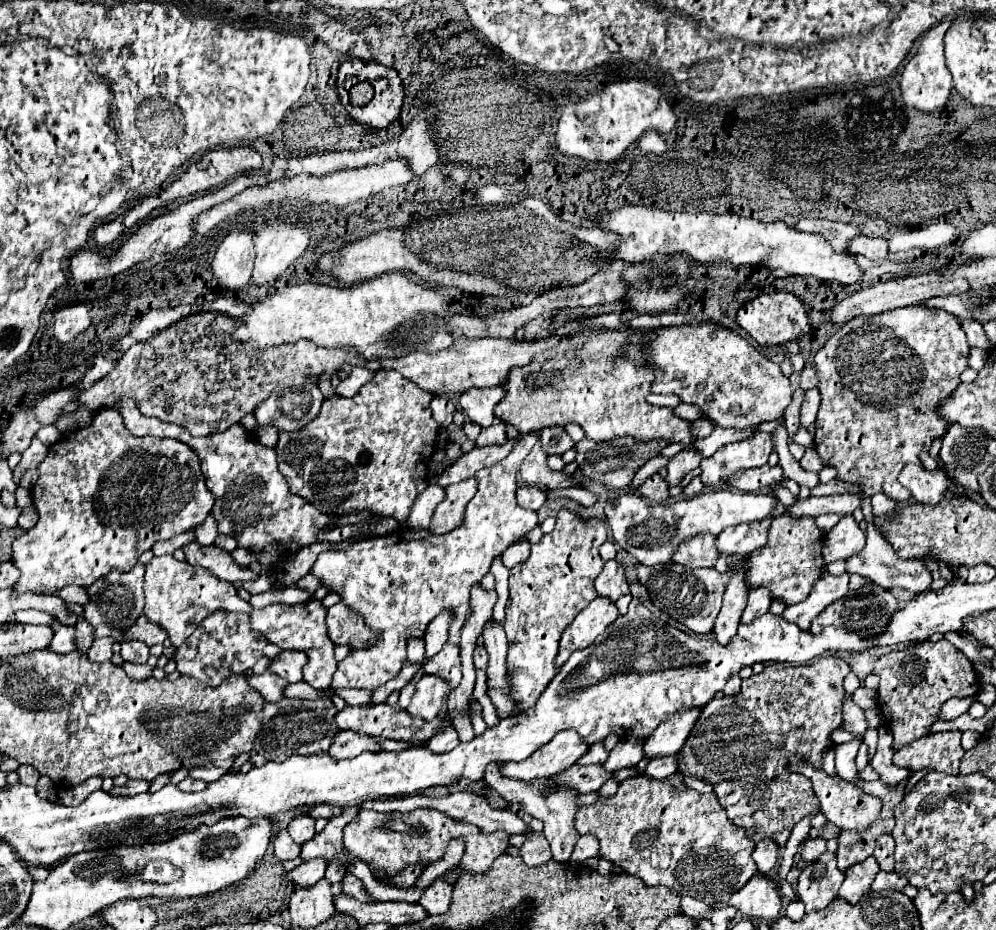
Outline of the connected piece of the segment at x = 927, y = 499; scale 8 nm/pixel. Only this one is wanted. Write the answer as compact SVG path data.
M905 465L903 473L899 473L899 483L911 491L915 501L925 505L935 505L939 503L939 497L943 497L949 479L939 469L929 471L921 465Z

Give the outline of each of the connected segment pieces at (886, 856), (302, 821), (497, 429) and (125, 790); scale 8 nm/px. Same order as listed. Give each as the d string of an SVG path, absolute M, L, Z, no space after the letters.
M881 835L877 839L873 855L883 871L893 871L893 851L895 851L895 839L891 835Z
M297 815L287 827L291 839L299 845L305 845L315 835L315 819L311 815Z
M495 423L487 429L481 429L481 433L475 439L477 447L487 447L487 445L503 445L507 441L507 433L505 433L505 425L503 423Z
M127 781L127 785L123 785L123 787L113 787L111 793L113 795L137 795L147 789L149 789L147 781Z

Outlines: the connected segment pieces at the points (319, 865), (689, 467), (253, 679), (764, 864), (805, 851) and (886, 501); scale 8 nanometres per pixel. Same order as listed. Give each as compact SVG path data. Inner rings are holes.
M311 859L311 861L305 861L303 865L299 865L297 869L289 871L289 879L293 881L293 885L299 885L299 887L311 887L315 885L315 881L323 879L327 871L327 859Z
M685 449L685 451L681 451L681 453L675 455L675 457L671 459L671 463L667 465L667 483L669 483L669 485L679 485L681 479L683 479L689 471L693 471L693 469L699 467L699 463L701 463L701 453L697 453L695 449Z
M261 673L261 675L249 675L249 685L261 693L261 697L265 701L279 701L283 697L283 689L285 689L285 681L281 677L275 677L273 673Z
M771 839L759 841L757 843L757 849L753 853L753 859L757 863L757 869L767 875L777 865L777 853L779 853L779 847L775 845L775 841L771 841Z
M817 837L817 839L807 839L805 843L803 843L803 847L801 847L801 857L805 859L805 861L813 861L813 859L817 859L819 855L823 855L827 851L827 841L825 839L821 839L821 837Z
M875 493L871 499L873 499L873 515L875 517L887 517L897 507L897 503L891 497L887 497L885 493Z

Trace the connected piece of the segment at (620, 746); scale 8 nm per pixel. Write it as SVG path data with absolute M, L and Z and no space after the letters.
M633 737L621 739L609 753L609 759L603 763L609 771L625 769L625 767L635 767L641 759L645 757L643 753L643 741L635 741Z

